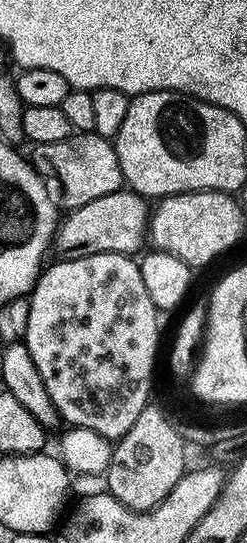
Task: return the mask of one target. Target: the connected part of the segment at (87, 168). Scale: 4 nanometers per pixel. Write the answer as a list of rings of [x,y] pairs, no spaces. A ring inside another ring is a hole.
[[[95,132],[73,133],[71,138],[58,140],[58,144],[39,147],[38,154],[44,157],[45,164],[56,173],[69,207],[90,204],[90,200],[98,200],[98,196],[110,196],[110,192],[125,185],[115,145]]]

